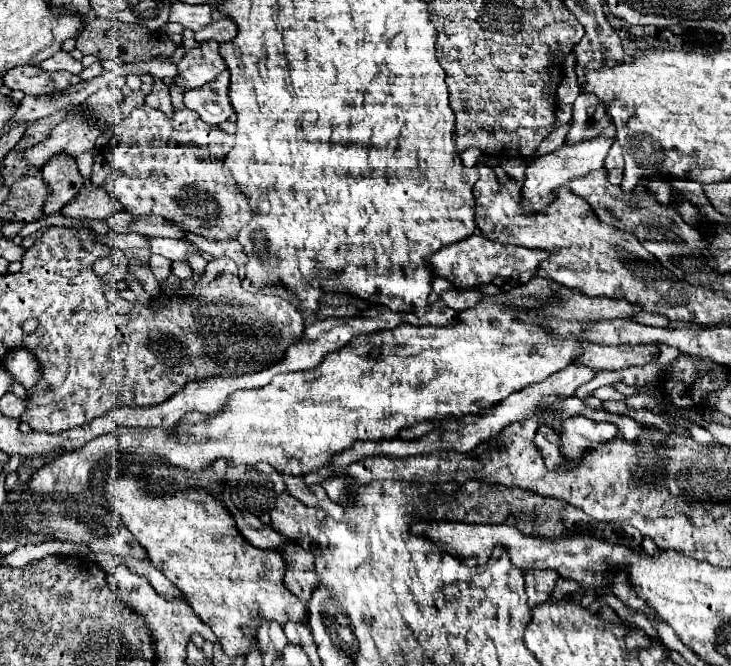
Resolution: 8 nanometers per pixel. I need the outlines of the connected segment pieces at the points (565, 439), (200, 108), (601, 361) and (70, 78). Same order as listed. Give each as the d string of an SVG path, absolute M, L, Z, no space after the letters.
M572 416L564 420L564 434L560 442L564 446L564 454L568 458L582 458L590 446L598 446L598 442L608 442L618 432L616 424L610 422L592 422L584 416Z
M224 70L216 80L204 84L202 88L186 90L184 92L184 106L198 112L200 118L208 124L220 124L228 118L232 118L234 108L228 100L228 84L230 74Z
M582 342L582 358L578 358L578 362L574 362L574 364L580 364L580 366L588 366L588 368L592 368L594 372L604 372L604 370L620 370L620 368L628 368L628 366L644 366L644 364L648 364L648 362L656 362L654 360L654 356L658 354L658 348L654 346L654 344L646 344L646 346L630 346L630 344L622 344L622 346L602 346L602 344L590 344L590 342Z
M16 66L4 76L4 84L24 94L52 94L78 84L80 78L70 72L46 72L40 66Z

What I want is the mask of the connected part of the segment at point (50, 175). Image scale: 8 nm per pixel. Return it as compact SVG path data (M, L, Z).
M54 154L54 158L50 158L42 168L42 174L50 188L50 196L44 206L46 214L58 214L84 184L76 168L76 160L68 154Z

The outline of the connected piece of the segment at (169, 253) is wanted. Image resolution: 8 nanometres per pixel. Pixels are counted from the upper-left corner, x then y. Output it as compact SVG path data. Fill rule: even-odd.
M148 238L148 240L150 240L150 252L160 254L168 260L186 260L186 254L194 254L194 252L200 254L200 250L194 250L184 240L176 240L176 238Z

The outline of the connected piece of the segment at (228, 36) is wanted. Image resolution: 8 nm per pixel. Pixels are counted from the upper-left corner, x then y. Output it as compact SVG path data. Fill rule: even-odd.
M222 18L222 20L214 22L214 24L208 24L208 26L202 28L200 32L196 32L196 34L194 34L194 40L196 40L198 44L210 42L210 40L222 44L222 42L232 40L234 36L236 36L236 24L234 24L230 18Z

